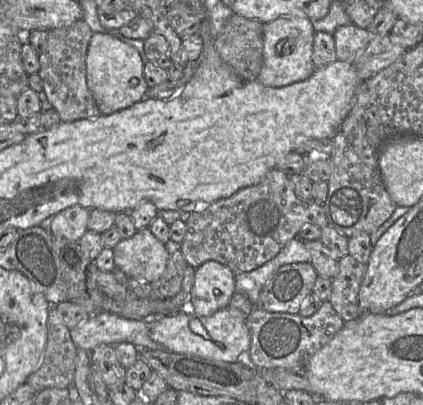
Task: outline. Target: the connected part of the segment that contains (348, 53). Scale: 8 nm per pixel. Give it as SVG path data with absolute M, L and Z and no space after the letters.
M354 24L338 27L333 33L337 60L354 64L366 48L371 34Z

